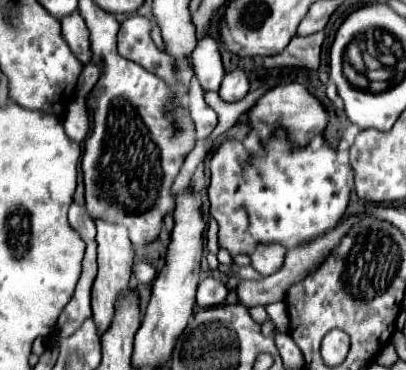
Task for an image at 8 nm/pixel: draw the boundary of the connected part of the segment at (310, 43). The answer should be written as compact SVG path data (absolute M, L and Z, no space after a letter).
M324 32L310 34L310 36L298 36L296 34L280 54L264 58L264 68L296 66L296 68L318 70L322 42L324 42Z

